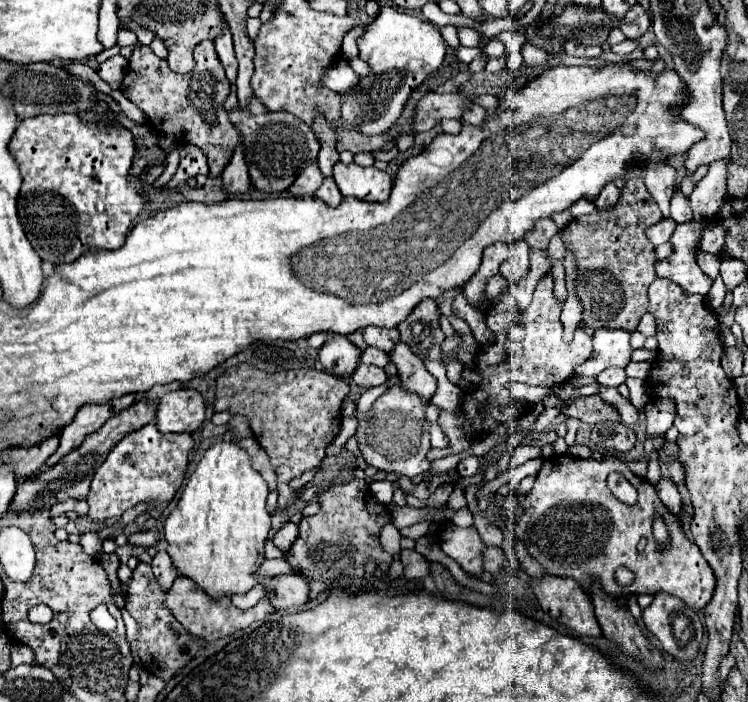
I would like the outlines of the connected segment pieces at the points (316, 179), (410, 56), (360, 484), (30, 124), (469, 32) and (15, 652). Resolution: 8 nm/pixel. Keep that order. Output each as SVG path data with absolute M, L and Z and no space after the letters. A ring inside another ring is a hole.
M312 162L312 164L308 164L308 166L302 170L302 174L294 180L294 184L290 186L290 192L292 192L294 196L300 196L300 198L314 196L316 188L322 184L322 180L324 180L324 174L320 172L318 162Z
M382 4L380 6L380 14L378 18L374 18L366 32L358 38L358 48L360 48L360 58L366 60L372 70L374 70L374 78L360 78L360 84L356 88L356 92L346 92L344 94L344 104L342 104L342 120L350 126L350 128L360 128L360 132L364 134L376 134L376 132L386 132L402 114L402 108L406 104L406 100L410 98L410 94L432 74L438 72L438 68L442 66L444 58L446 58L446 50L448 44L442 38L440 26L436 26L434 22L428 20L420 20L418 16L412 14L404 14L404 12L396 12L392 6Z
M352 480L346 484L336 484L320 494L320 504L322 510L316 516L302 518L298 540L286 552L288 564L298 570L310 586L314 586L310 588L310 600L326 592L328 588L322 586L328 586L338 578L364 578L364 566L368 562L392 562L392 556L384 552L378 542L380 528L390 522L390 512L388 506L376 502L368 482Z
M60 114L60 116L38 116L34 120L22 120L20 126L16 128L12 140L10 140L10 152L16 156L16 162L20 166L24 184L20 190L20 200L18 200L18 216L24 224L24 232L36 252L40 254L42 260L50 260L52 264L62 264L62 262L72 262L80 254L92 250L92 248L106 248L106 250L116 250L124 244L124 236L132 228L132 220L136 218L136 208L144 208L144 196L128 182L128 170L132 166L134 158L134 140L132 134L126 128L98 128L94 124L82 122L76 114Z
M458 28L458 36L460 36L462 46L478 46L480 44L480 36L472 28Z
M15 643L11 648L11 668L21 664L30 664L34 660L35 654L26 645Z

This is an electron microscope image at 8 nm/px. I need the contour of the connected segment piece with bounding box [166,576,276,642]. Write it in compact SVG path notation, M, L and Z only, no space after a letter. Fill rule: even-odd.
M178 576L174 580L174 584L172 584L172 588L168 590L166 604L172 610L172 614L176 616L176 620L180 620L180 624L184 624L184 628L188 628L188 632L192 632L194 636L200 636L200 638L210 642L210 640L218 640L218 638L230 636L230 634L234 634L238 630L244 630L244 628L248 628L254 622L264 622L268 616L272 616L276 612L276 608L272 606L270 596L272 596L272 592L268 590L254 608L240 610L240 608L236 608L232 604L232 600L228 596L212 598L196 582L192 582L190 578Z

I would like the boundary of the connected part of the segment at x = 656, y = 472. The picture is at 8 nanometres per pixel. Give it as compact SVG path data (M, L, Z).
M657 450L652 451L649 454L650 460L648 463L648 470L645 479L652 484L653 486L656 486L661 478L661 472L658 465L659 460L659 454Z

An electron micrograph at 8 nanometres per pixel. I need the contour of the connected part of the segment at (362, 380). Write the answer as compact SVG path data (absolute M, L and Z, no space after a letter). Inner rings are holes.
M358 364L358 368L352 374L352 380L356 386L368 390L372 386L380 386L386 382L386 372L378 366L368 366L368 364Z

